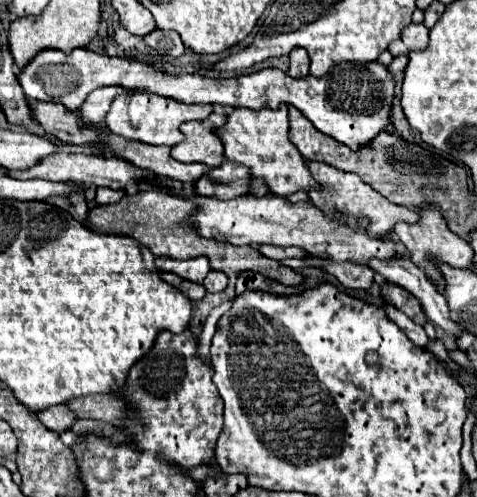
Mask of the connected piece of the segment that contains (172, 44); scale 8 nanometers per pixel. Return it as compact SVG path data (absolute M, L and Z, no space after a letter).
M155 29L153 33L145 35L143 37L145 43L155 49L157 53L161 55L171 55L171 57L181 57L183 51L185 51L185 45L181 41L181 37L175 33L175 31L161 31L161 29Z

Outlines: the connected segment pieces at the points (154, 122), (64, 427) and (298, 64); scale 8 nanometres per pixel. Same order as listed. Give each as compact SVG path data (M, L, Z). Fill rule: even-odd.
M131 93L119 95L111 101L109 113L105 117L105 125L115 135L123 135L127 139L137 139L149 145L167 145L173 147L181 143L183 135L179 125L185 121L201 121L213 111L213 105L187 105L187 103L173 103L173 99L161 99L159 95L145 95L145 93Z
M51 407L49 411L41 411L41 415L37 415L39 417L39 421L47 427L47 429L51 429L51 431L55 431L55 433L63 433L63 431L69 431L71 427L73 427L73 423L75 423L75 415L73 415L73 411L71 409L67 409L67 407Z
M297 47L289 57L291 57L291 65L289 65L287 75L293 77L293 79L307 77L309 75L309 55L307 55L307 51Z

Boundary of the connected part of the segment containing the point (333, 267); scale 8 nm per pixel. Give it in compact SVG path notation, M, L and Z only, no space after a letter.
M323 261L321 269L333 275L347 289L369 289L373 283L373 275L375 275L373 269L353 263L353 261L345 261L345 263Z

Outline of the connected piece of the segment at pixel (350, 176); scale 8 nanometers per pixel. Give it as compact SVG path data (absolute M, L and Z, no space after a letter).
M311 161L311 163L307 163L307 167L309 167L313 179L321 185L321 189L309 189L307 191L311 203L315 207L323 207L325 213L333 213L333 209L341 211L349 223L355 223L357 217L367 217L371 221L371 225L369 225L371 235L389 235L389 231L395 227L397 221L415 223L419 219L419 215L413 209L391 203L381 193L373 191L367 183L363 183L355 173L345 173L341 169L329 167L327 163L319 163L319 161Z

